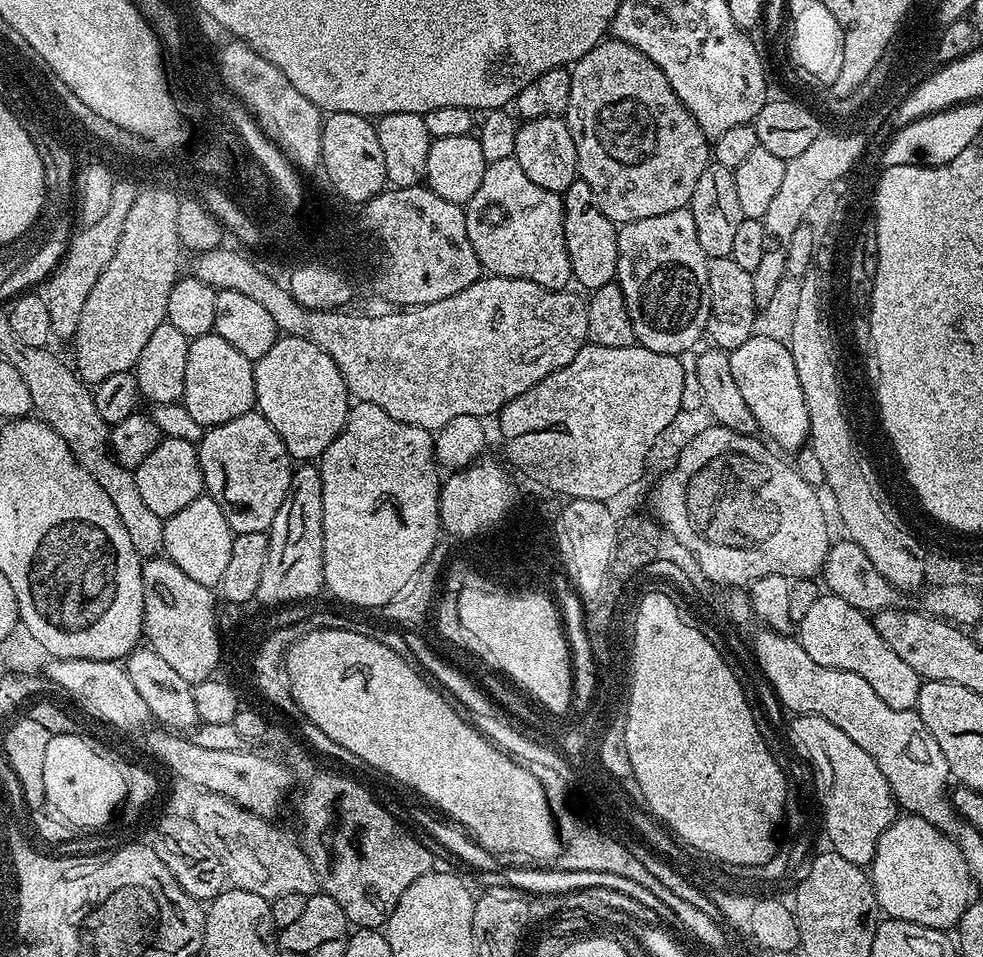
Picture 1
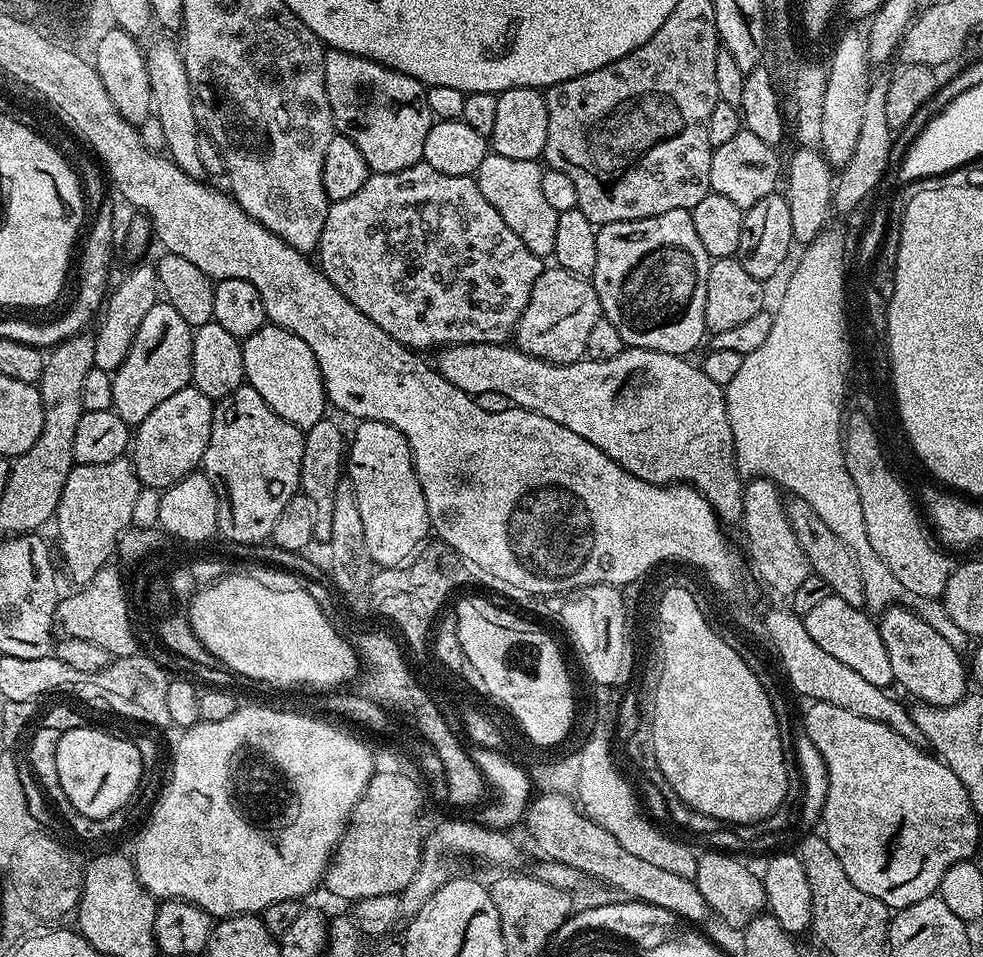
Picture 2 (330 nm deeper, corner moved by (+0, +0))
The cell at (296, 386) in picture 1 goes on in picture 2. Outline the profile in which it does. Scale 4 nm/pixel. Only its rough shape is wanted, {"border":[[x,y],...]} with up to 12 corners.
{"border":[[298,334],[243,337],[246,383],[301,430],[325,419],[324,379]]}

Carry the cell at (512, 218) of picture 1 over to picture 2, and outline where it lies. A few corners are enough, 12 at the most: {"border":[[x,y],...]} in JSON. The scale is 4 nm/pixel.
{"border":[[490,154],[474,179],[486,202],[551,257],[560,213],[541,165]]}

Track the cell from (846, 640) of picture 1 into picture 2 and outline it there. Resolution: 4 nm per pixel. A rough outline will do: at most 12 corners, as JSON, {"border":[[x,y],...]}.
{"border":[[829,594],[806,634],[874,686],[894,670],[877,621]]}

